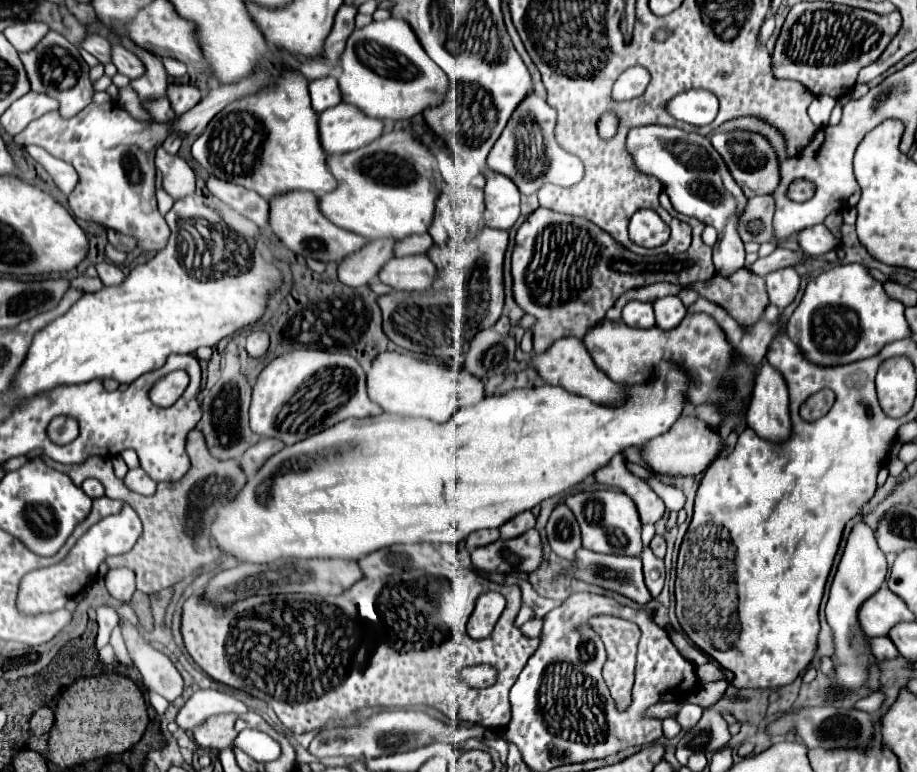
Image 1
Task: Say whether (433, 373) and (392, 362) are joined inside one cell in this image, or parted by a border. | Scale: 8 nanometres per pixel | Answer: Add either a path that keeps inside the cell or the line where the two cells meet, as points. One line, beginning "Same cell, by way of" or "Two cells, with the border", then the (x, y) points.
Same cell, by way of (412, 373)

